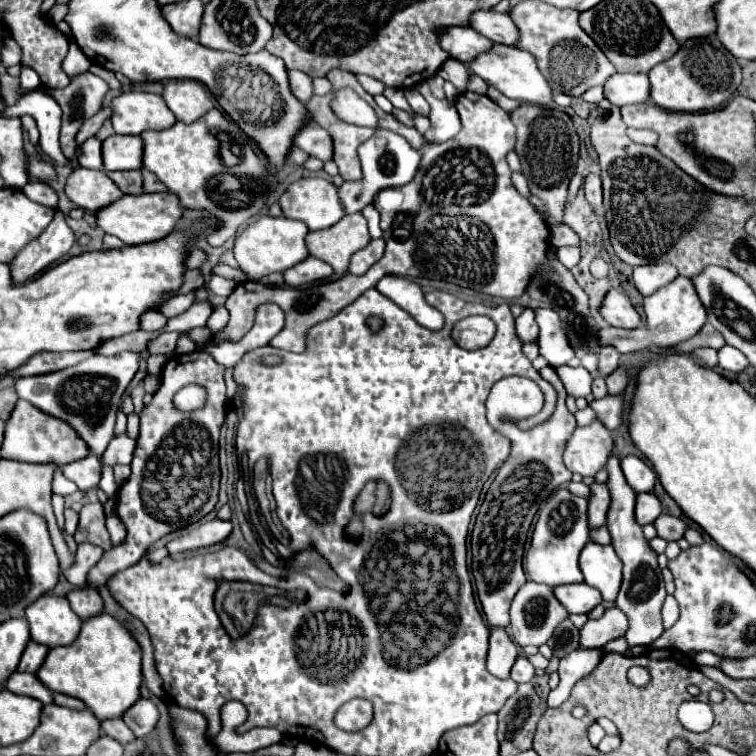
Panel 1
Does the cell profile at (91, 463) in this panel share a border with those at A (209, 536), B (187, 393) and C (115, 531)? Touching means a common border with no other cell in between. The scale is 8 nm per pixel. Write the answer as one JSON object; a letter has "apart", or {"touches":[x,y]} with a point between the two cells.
{"A":"apart","B":"apart","C":"apart"}

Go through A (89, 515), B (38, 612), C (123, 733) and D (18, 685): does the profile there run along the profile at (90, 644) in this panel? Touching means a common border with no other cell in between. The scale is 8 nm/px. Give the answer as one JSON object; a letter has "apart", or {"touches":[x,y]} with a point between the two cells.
{"A":"apart","B":{"touches":[72,641]},"C":{"touches":[110,718]},"D":{"touches":[43,683]}}

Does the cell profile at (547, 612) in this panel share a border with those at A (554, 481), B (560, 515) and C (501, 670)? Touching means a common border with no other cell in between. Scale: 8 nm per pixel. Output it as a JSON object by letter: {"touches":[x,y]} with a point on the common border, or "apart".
{"A":{"touches":[510,605]},"B":{"touches":[542,582]},"C":{"touches":[512,639]}}

